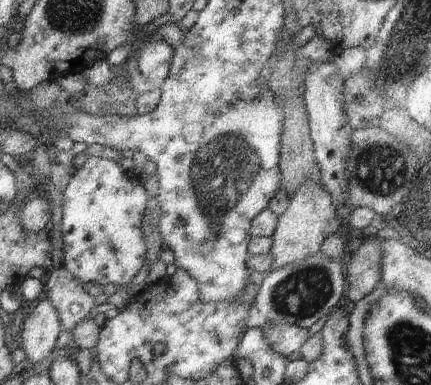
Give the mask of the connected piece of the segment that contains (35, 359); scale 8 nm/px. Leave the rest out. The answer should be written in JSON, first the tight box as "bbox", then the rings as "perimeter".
{"bbox":[20,296,63,364],"perimeter":[[[49,296],[38,303],[24,322],[20,347],[31,364],[41,364],[51,357],[63,330],[62,317]]]}

